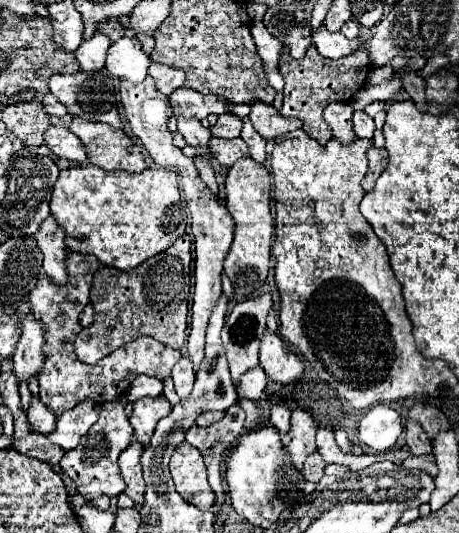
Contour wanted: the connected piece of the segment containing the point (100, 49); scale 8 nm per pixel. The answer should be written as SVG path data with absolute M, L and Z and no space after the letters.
M95 33L91 39L83 39L81 45L75 49L75 57L81 65L81 71L93 73L103 69L109 47L111 47L111 41L103 33Z

